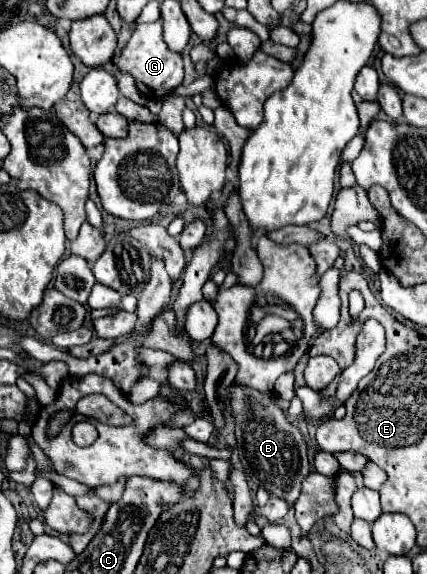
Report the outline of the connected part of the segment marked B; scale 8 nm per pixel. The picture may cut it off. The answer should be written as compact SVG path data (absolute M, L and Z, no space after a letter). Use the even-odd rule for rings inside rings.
M233 387L231 411L235 417L239 459L245 473L253 483L267 489L273 497L285 499L287 505L293 507L301 491L301 481L311 473L309 453L303 435L297 427L289 423L285 411L275 405L275 397L261 395L251 387Z

